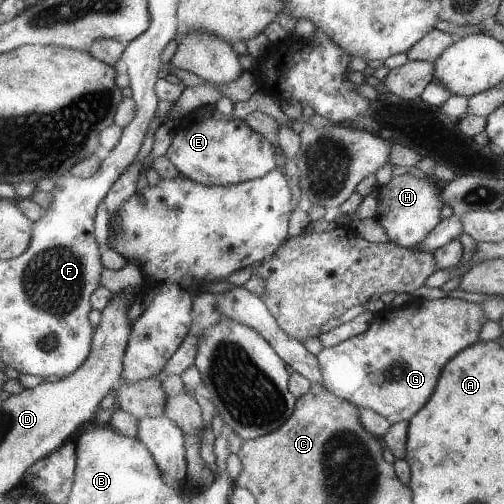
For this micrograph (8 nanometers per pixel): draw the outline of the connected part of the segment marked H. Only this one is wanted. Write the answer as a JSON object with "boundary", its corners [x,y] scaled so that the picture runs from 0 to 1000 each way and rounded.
{"boundary":[[[825,331],[802,347],[776,353],[764,369],[746,373],[760,379],[754,395],[754,409],[760,413],[754,417],[750,437],[764,454],[770,480],[778,484],[823,494],[879,437],[881,403],[873,383],[877,367],[859,353],[841,349]]]}

